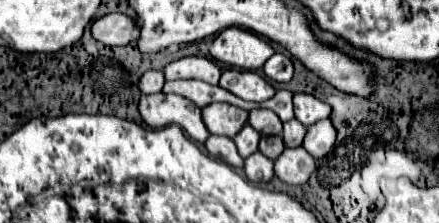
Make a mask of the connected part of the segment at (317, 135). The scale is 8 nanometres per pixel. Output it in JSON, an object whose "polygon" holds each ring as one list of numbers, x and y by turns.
{"polygon":[[321,120,313,126,307,128,307,134,303,138,303,148,313,156,313,158,323,158,325,154,329,154,329,150,335,144,335,128,329,120]]}

